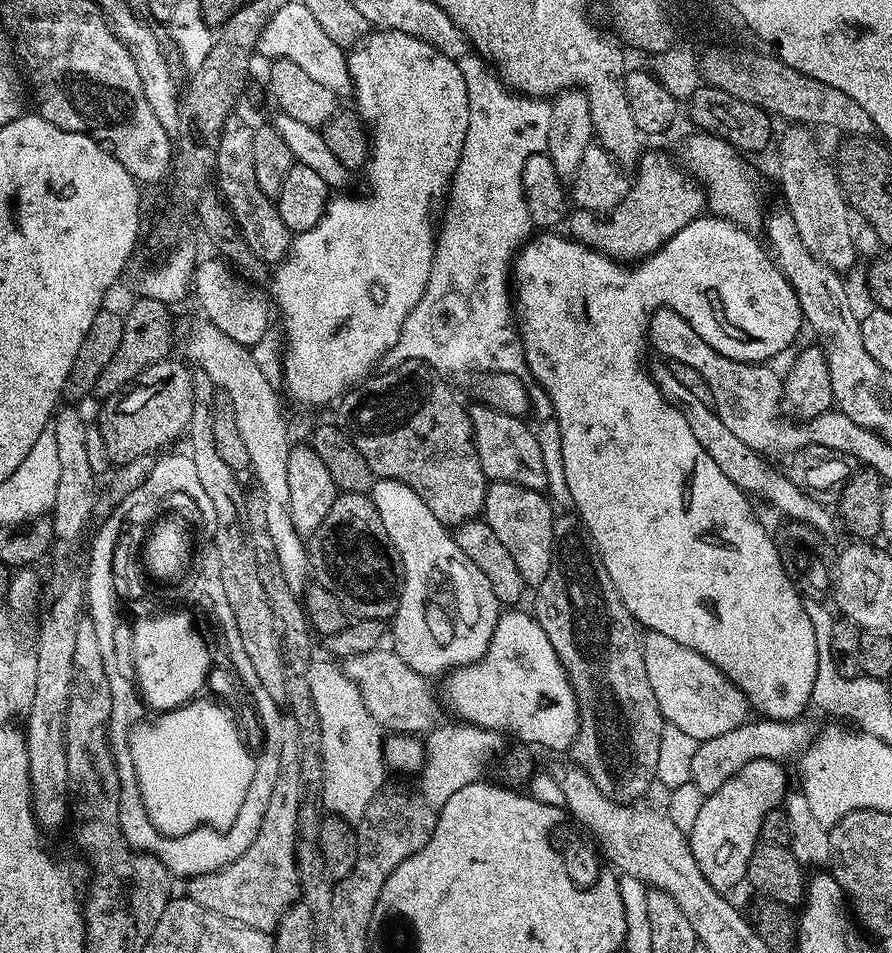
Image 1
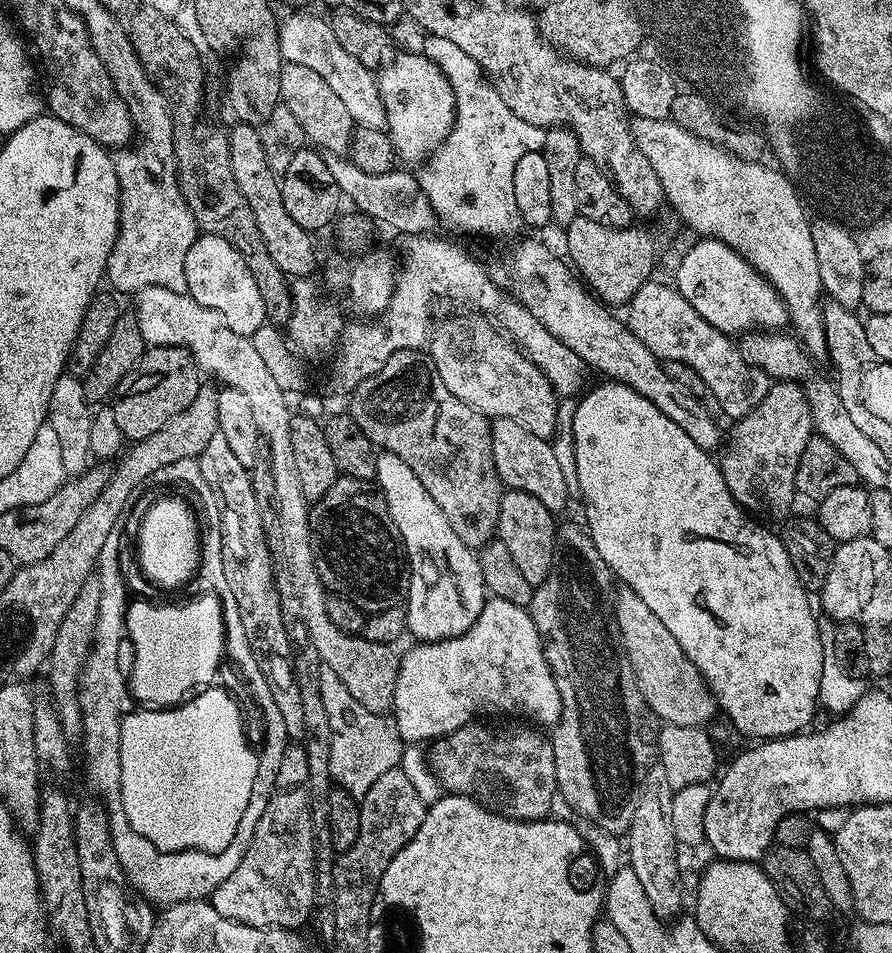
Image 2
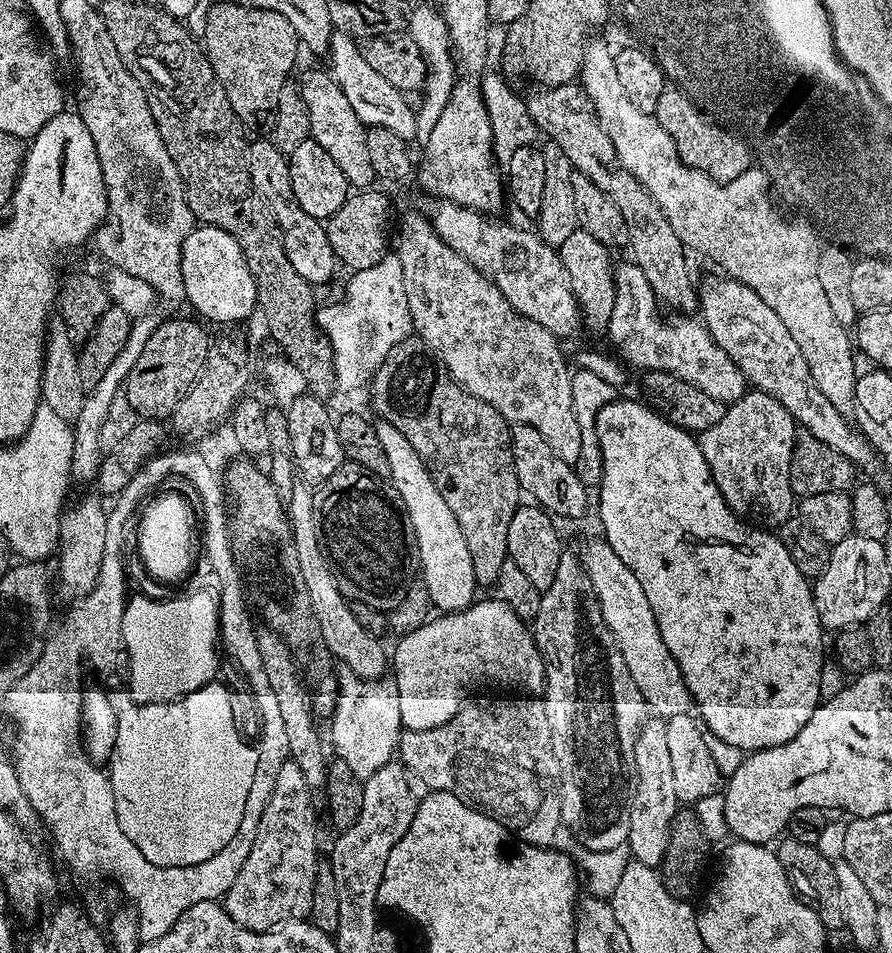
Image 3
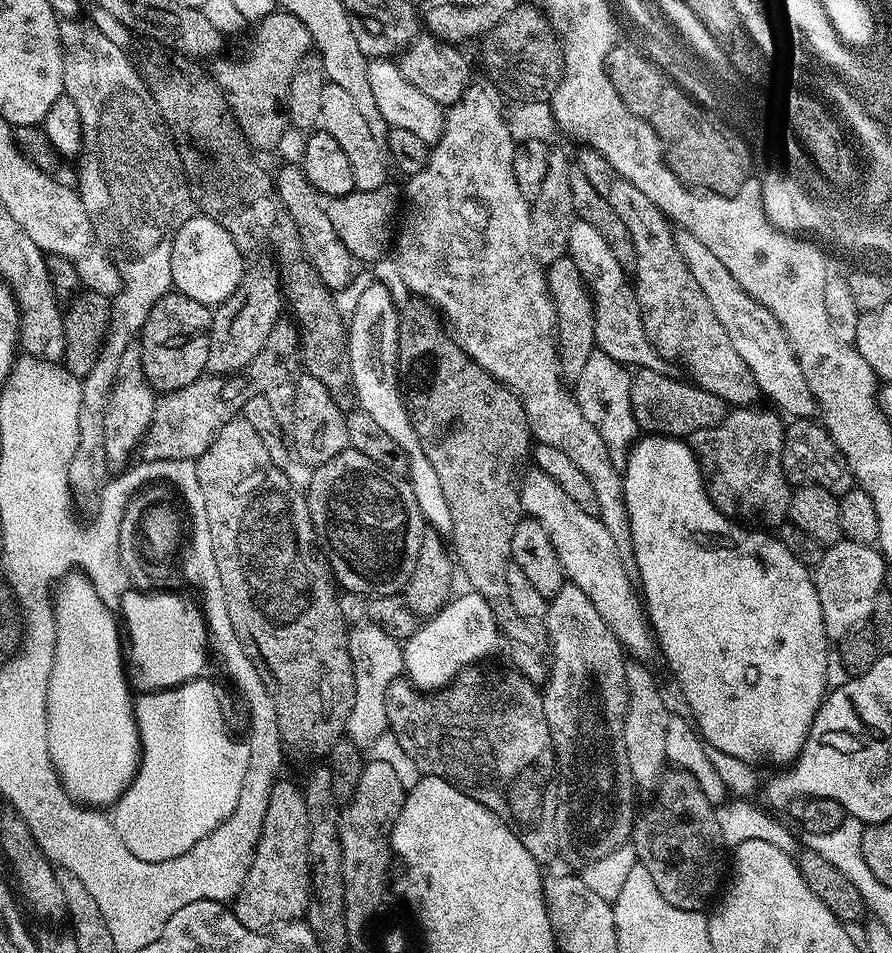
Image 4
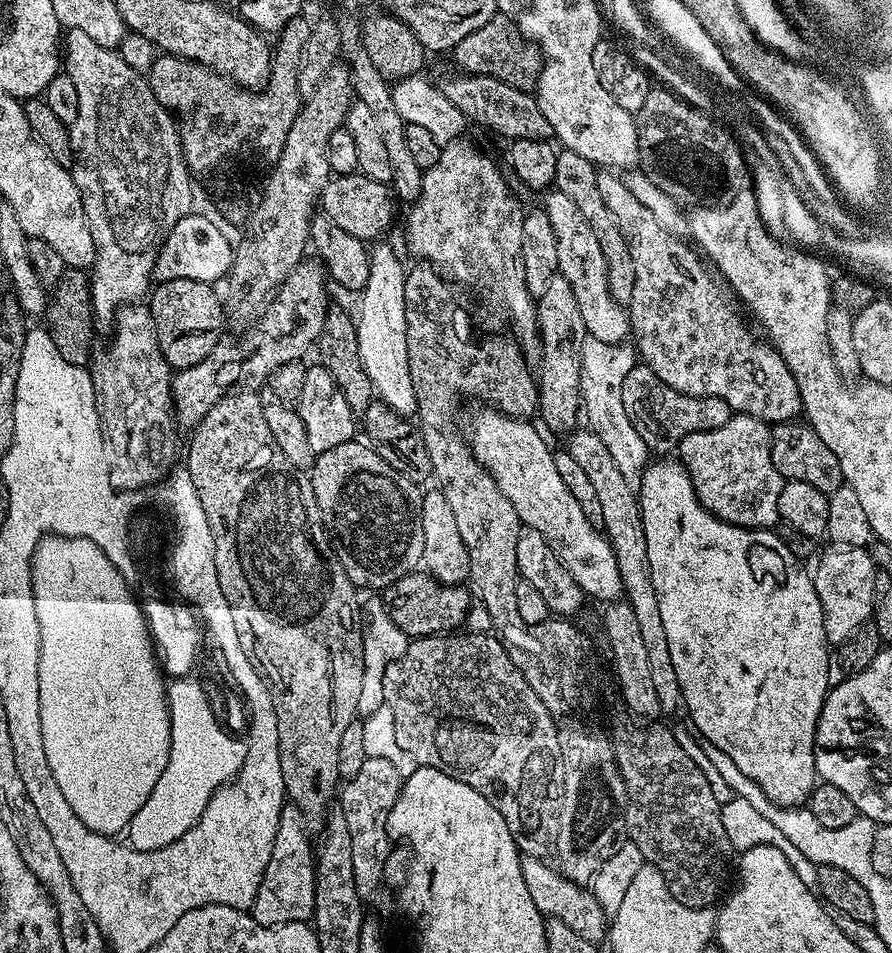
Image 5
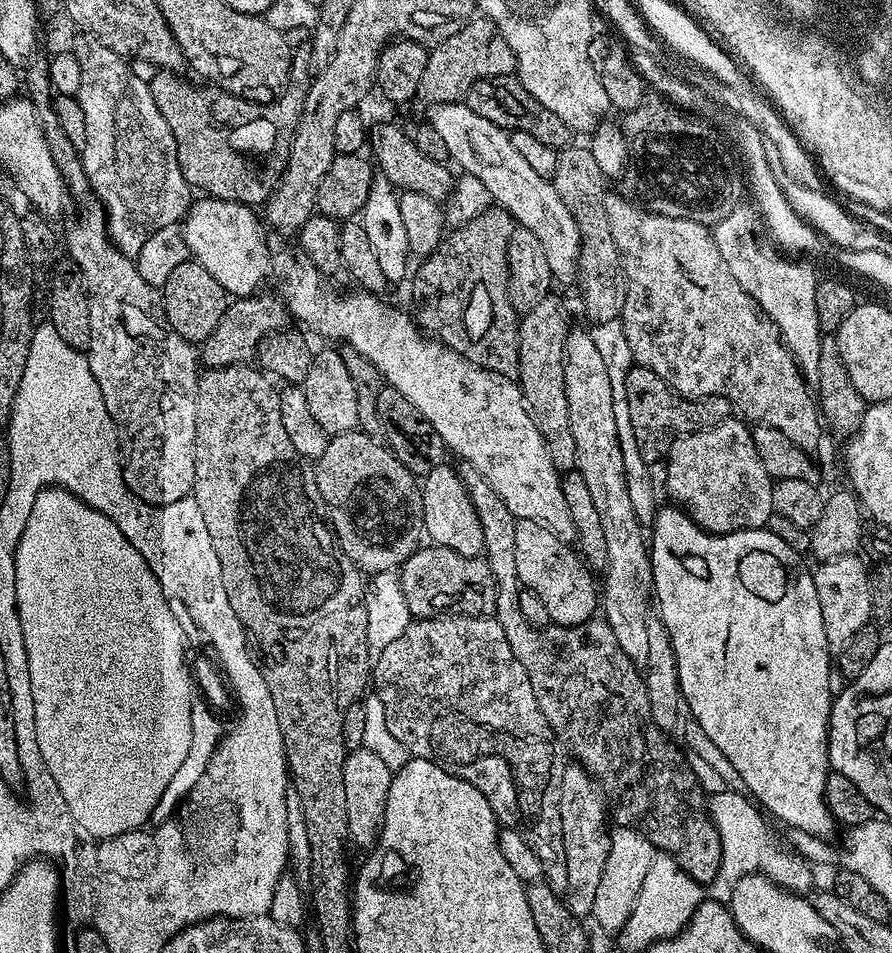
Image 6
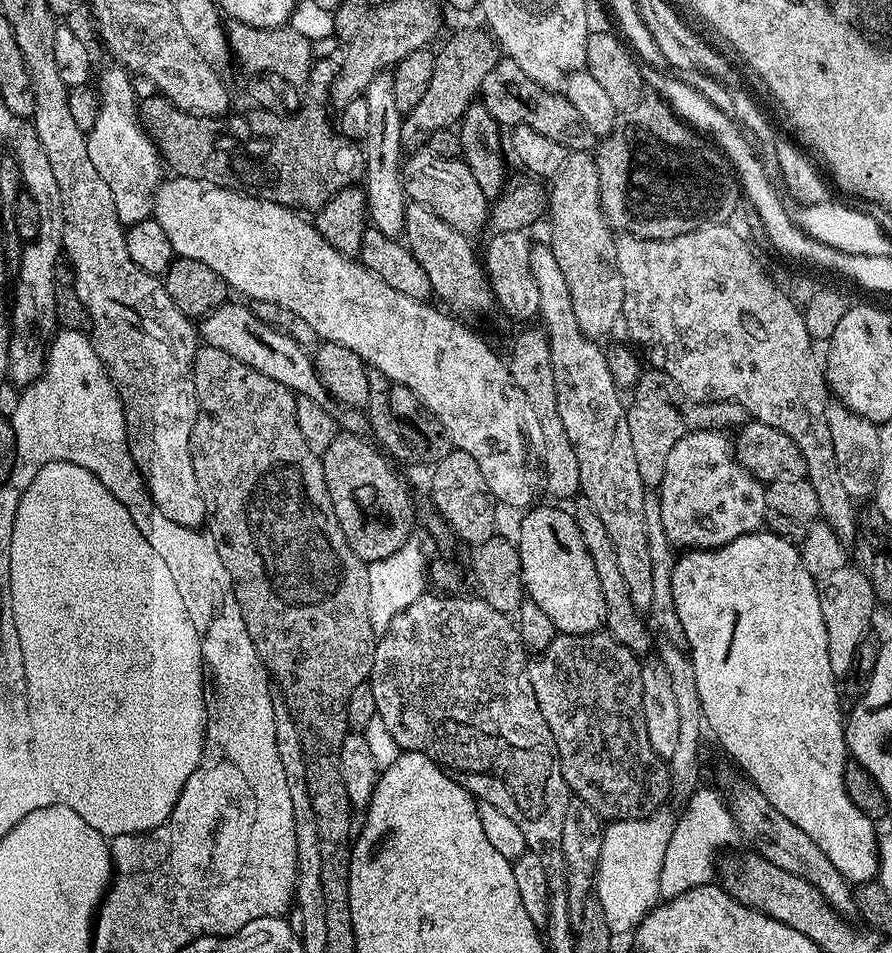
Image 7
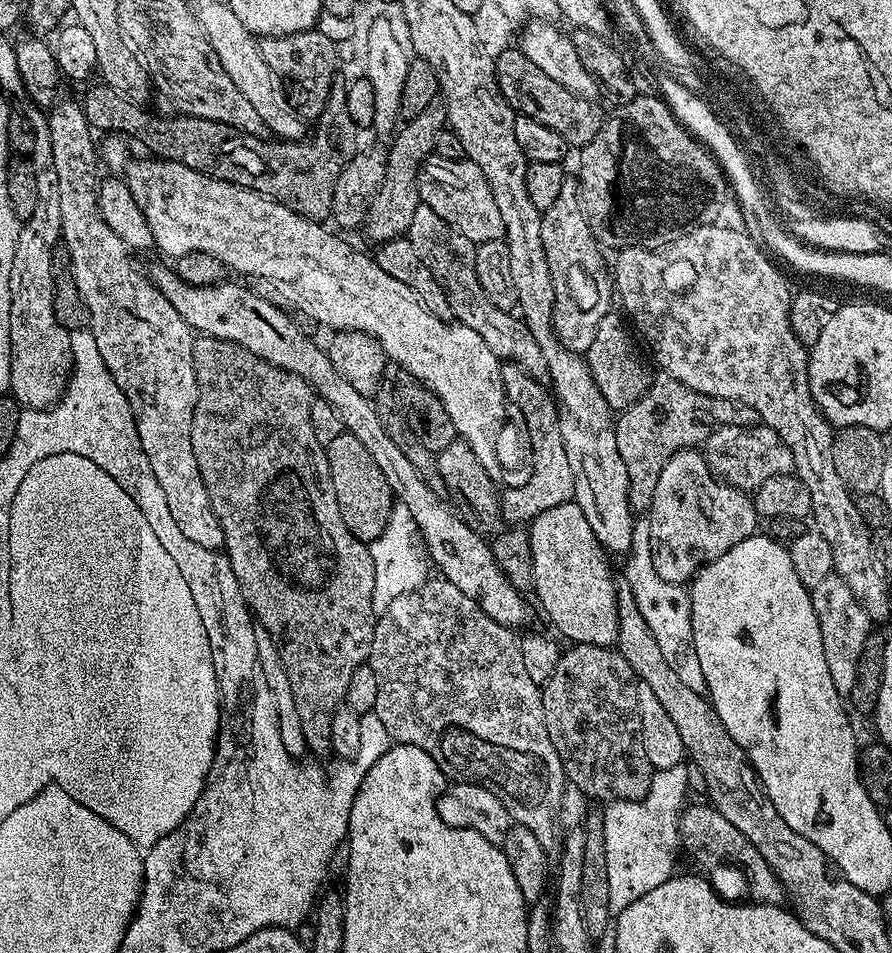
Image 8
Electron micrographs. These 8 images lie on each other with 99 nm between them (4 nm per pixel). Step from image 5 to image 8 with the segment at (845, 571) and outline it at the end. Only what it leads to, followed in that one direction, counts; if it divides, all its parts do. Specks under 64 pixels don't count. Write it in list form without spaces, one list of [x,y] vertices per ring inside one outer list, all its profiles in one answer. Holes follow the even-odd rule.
[[[838,575],[828,576],[810,591],[814,614],[822,630],[822,650],[826,650],[826,666],[830,666],[834,690],[838,690],[842,698],[851,697],[854,682],[858,678],[858,658],[862,654],[862,646],[866,646],[869,632],[873,631],[873,621],[869,620],[866,610],[858,606],[858,598],[850,594],[850,586],[846,586],[846,582],[842,582]]]

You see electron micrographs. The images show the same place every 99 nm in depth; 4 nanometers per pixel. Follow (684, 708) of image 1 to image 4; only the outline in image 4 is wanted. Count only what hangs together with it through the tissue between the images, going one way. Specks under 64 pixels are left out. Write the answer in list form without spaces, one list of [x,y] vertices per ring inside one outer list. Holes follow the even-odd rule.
[[[535,466],[529,468],[525,476],[523,473],[520,484],[521,509],[529,517],[542,522],[542,530],[550,534],[550,542],[556,547],[565,577],[576,584],[578,590],[583,590],[590,602],[594,602],[594,610],[602,614],[606,626],[610,626],[625,653],[637,661],[648,662],[652,652],[654,656],[654,636],[650,631],[641,593],[630,575],[630,570],[618,554],[614,538],[610,538],[610,530],[606,530],[599,516],[586,514],[586,510],[582,510],[578,502],[574,502],[574,498],[570,498],[558,482],[554,482]]]

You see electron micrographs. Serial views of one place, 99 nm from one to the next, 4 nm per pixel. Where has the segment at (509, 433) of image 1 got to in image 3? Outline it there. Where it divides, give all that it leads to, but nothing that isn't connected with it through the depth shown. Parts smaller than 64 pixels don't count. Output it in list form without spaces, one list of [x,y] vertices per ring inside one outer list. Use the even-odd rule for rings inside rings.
[[[513,424],[512,434],[512,461],[514,474],[518,474],[520,491],[525,497],[531,498],[545,512],[553,517],[565,516],[568,520],[576,520],[588,512],[588,492],[580,481],[580,476],[573,465],[567,464],[560,455],[552,449],[550,442],[534,430],[534,426]]]

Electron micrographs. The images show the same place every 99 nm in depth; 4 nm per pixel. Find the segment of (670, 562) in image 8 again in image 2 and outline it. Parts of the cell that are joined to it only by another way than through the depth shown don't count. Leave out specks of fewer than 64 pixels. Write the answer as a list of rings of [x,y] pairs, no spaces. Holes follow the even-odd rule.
[[[790,380],[769,383],[762,402],[733,424],[736,425],[726,432],[724,457],[718,460],[730,494],[753,517],[787,517],[793,511],[792,499],[798,496],[798,458],[802,458],[802,450],[806,450],[806,442],[814,434],[808,396],[803,387]]]

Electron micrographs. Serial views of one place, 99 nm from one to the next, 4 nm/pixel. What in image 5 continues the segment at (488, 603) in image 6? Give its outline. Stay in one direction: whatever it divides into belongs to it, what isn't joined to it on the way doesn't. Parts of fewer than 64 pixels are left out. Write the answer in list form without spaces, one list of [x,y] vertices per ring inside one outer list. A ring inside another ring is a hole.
[[[423,570],[407,572],[391,588],[383,589],[382,599],[390,606],[392,621],[398,626],[398,630],[402,630],[410,638],[438,636],[459,629],[456,627],[459,624],[461,627],[467,621],[468,610],[474,604],[467,587],[440,584]]]

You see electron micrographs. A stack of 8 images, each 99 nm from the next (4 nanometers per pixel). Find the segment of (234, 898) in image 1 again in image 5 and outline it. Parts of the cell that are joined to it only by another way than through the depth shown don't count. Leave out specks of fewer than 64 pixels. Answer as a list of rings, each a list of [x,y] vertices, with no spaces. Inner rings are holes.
[[[286,804],[279,816],[278,830],[274,836],[274,845],[270,862],[263,872],[258,894],[252,903],[252,918],[264,927],[276,927],[280,924],[305,923],[313,912],[316,893],[314,846],[301,811]]]

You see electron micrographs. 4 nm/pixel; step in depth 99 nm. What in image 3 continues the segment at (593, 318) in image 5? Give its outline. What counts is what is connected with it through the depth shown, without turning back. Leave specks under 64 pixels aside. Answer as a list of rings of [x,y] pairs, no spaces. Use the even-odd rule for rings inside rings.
[[[617,263],[614,268],[614,310],[610,313],[606,333],[607,339],[612,339],[613,346],[621,352],[619,355],[633,369],[636,367],[648,372],[674,374],[682,378],[682,382],[690,382],[690,386],[698,386],[698,390],[719,400],[741,400],[749,387],[749,380],[711,336],[706,324],[688,314],[672,314],[669,320],[664,320],[665,313],[654,290],[650,288],[650,282],[646,282],[646,274],[642,274],[636,263],[627,263]]]

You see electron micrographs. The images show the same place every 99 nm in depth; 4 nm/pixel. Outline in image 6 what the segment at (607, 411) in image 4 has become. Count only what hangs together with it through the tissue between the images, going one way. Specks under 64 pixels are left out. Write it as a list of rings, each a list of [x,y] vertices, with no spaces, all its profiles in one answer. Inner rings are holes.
[[[619,318],[607,320],[601,324],[593,323],[590,328],[594,338],[594,346],[598,346],[598,354],[602,354],[602,362],[606,362],[606,374],[610,374],[610,390],[614,398],[614,418],[618,426],[618,442],[622,450],[622,466],[626,470],[626,488],[630,490],[630,504],[634,506],[634,514],[638,514],[641,524],[650,526],[656,521],[658,503],[656,504],[656,480],[652,477],[649,461],[642,458],[638,450],[638,442],[634,438],[634,430],[630,426],[630,410],[626,406],[626,374],[634,367],[630,354],[630,342],[626,342],[626,330]]]

